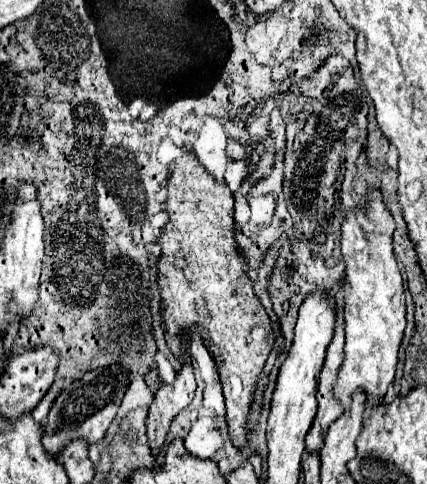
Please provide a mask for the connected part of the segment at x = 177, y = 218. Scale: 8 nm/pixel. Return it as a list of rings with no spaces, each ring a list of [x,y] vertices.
[[[186,152],[176,160],[166,190],[164,212],[168,214],[168,222],[158,236],[162,252],[156,278],[162,298],[160,310],[166,344],[176,356],[180,356],[186,346],[180,342],[180,330],[192,330],[204,338],[224,384],[230,436],[236,446],[244,446],[246,414],[252,404],[258,374],[272,350],[274,332],[266,310],[254,296],[252,282],[236,248],[232,218],[234,198],[230,188],[212,178],[192,152]]]

